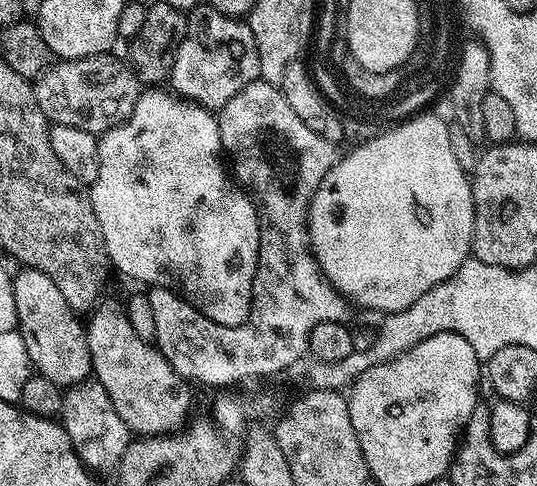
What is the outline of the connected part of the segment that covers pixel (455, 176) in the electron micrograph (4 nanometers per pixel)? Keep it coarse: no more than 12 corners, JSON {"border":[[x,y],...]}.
{"border":[[449,126],[344,153],[307,214],[333,288],[380,315],[472,257]]}

